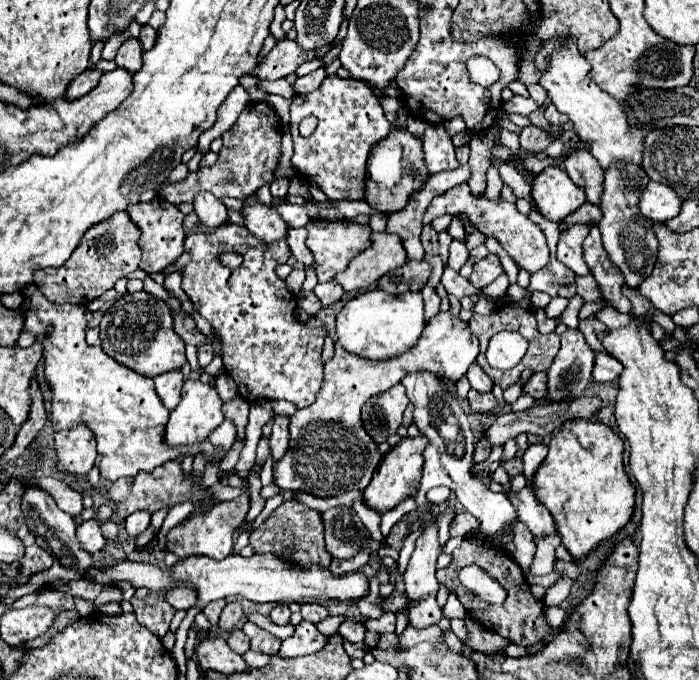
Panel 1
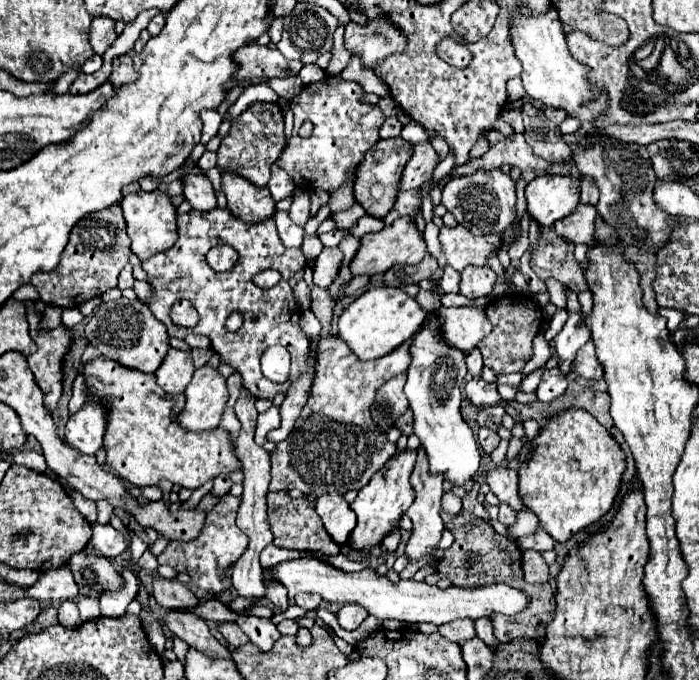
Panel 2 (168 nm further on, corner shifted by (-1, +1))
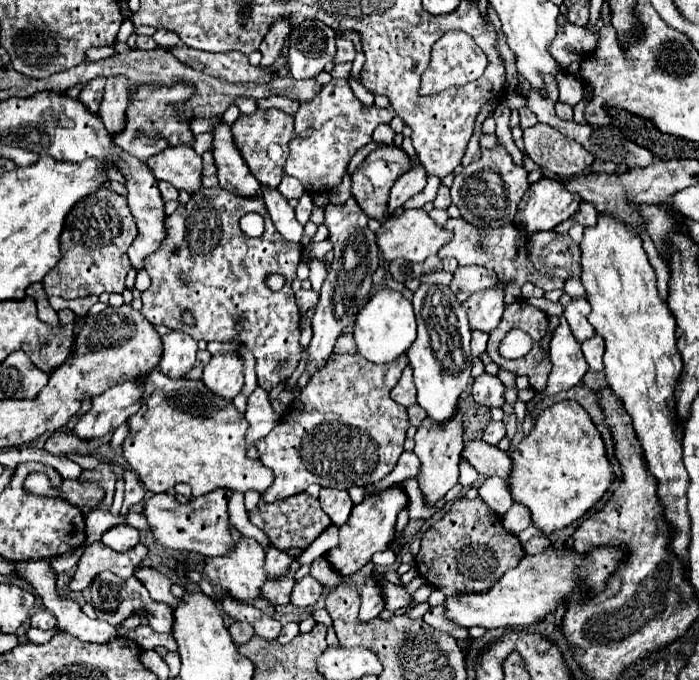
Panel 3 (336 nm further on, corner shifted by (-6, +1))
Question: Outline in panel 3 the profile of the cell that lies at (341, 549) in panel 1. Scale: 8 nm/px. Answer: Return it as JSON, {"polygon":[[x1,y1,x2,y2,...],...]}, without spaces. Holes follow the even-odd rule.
{"polygon":[[321,489,319,503,321,503,321,509,329,515,329,519,333,521,335,527,343,527,349,521,349,513,351,513,353,503,351,503,347,491]]}

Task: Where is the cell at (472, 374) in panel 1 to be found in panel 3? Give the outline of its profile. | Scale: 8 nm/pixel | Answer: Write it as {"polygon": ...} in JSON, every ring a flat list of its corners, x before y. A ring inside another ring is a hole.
{"polygon":[[473,331,473,339,471,339,471,353,473,357,481,357,485,353,485,343,487,343,489,335,481,333,481,331]]}

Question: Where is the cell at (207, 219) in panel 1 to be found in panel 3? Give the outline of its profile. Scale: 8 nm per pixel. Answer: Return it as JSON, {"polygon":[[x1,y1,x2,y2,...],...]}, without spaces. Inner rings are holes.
{"polygon":[[167,147,167,151,149,159,147,167,153,171,155,179,167,181,179,191,195,195,203,187,203,159,193,151,193,147]]}

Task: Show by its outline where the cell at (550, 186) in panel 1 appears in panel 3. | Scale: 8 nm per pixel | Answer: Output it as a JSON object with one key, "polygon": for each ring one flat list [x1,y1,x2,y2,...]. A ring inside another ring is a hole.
{"polygon":[[541,177,537,183,531,183,523,195,515,223,523,223,527,233,549,231,573,217,581,201,583,199,577,193,567,191,561,181]]}

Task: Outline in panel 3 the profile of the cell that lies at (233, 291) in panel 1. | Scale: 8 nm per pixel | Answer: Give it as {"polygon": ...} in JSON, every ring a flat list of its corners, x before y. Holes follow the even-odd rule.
{"polygon":[[221,187,203,189,199,195,193,195,187,205,165,219,165,227,167,239,163,247,149,255,143,265,151,277,151,287,141,293,141,313,153,325,185,331,197,341,243,343,257,359,257,381,265,391,289,379,305,353,299,343,299,309,291,289,297,277,295,269,299,265,301,245,287,243,277,233,261,199,243,199],[251,211,265,219,265,233,255,239,239,229,239,219],[269,273,281,273,285,277,281,291,273,293,265,285],[185,309,195,315,195,327,183,325,181,311],[239,313,245,317,245,323,241,331,235,331],[279,361,285,363,281,373,277,371]]}

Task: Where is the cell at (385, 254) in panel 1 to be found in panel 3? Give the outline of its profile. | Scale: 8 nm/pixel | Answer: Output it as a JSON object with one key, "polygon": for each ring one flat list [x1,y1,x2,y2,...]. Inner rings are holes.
{"polygon":[[407,209,405,215,401,215,399,219,389,217,379,227,375,237,377,237,377,247,379,247,385,261,405,259,411,263,423,263,429,255,435,255,439,251,439,247,443,247,451,239,451,233,437,227,433,223,433,219,423,209]]}

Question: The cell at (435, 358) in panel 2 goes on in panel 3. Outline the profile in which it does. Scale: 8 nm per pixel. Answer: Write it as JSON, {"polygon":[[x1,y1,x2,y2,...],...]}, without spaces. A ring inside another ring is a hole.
{"polygon":[[421,285,413,295,413,307,417,315,417,339,409,347,407,357,415,375,417,403,431,421,445,423,455,417,457,401,471,377,471,329,465,311,445,285]]}

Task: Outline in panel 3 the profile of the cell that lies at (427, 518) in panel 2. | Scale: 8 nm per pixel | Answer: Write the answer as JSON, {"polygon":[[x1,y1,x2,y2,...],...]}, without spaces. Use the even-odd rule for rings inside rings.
{"polygon":[[457,411,455,419,451,423,443,423,443,427,435,427,431,419,425,419,415,435,415,455,421,461,421,471,417,475,419,489,423,493,423,499,427,507,433,507,439,499,445,497,445,493,457,485,459,481,459,461,463,453,463,425,461,425,461,411]]}

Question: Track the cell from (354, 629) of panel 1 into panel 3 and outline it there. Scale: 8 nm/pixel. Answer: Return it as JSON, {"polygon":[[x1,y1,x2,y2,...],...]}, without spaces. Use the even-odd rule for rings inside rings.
{"polygon":[[367,583,361,589,361,609,359,609,359,619,361,621,371,621,375,619,379,613,383,611,383,601,379,599,379,591,375,591,375,587,371,587,371,583]]}

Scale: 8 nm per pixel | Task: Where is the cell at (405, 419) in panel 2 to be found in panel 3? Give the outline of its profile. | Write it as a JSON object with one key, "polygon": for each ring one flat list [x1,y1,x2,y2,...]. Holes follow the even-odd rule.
{"polygon":[[415,403,415,405,411,405,409,409,407,409,407,415,409,415,409,423,413,425,413,427,419,427,421,423,423,423,423,419,427,417,427,413,423,411,423,409,419,409,419,405]]}

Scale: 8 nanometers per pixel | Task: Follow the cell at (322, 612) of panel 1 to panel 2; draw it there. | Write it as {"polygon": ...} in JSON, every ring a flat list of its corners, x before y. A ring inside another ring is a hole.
{"polygon":[[298,595,296,605,304,607,304,609,308,609,308,611,314,611,314,609,318,607,318,603,320,603,320,601,322,601,322,597,320,597,320,595]]}

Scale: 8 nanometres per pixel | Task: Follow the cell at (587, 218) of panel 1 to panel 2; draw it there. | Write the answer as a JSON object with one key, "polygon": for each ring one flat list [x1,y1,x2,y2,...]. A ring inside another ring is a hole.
{"polygon":[[582,175,580,177,580,189,582,189,580,203,586,203,586,205,596,205,598,203,598,187,596,187,592,177]]}

